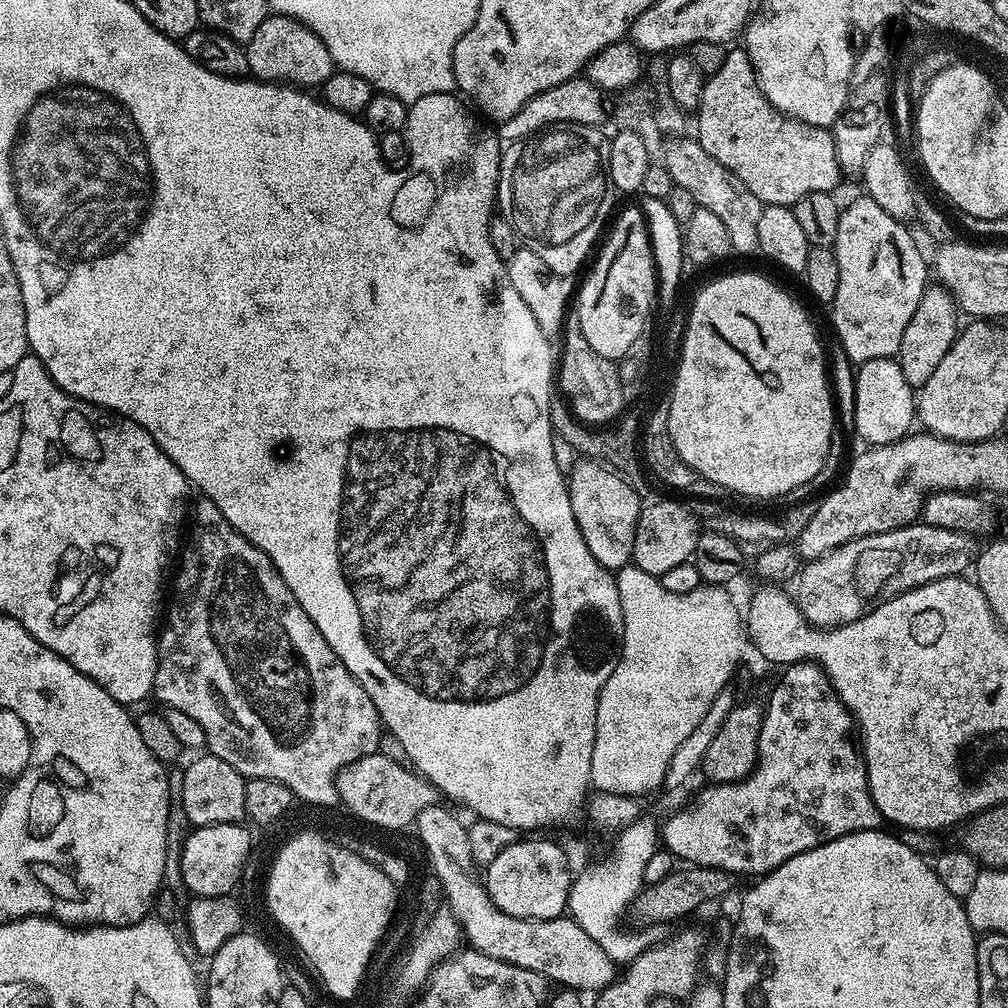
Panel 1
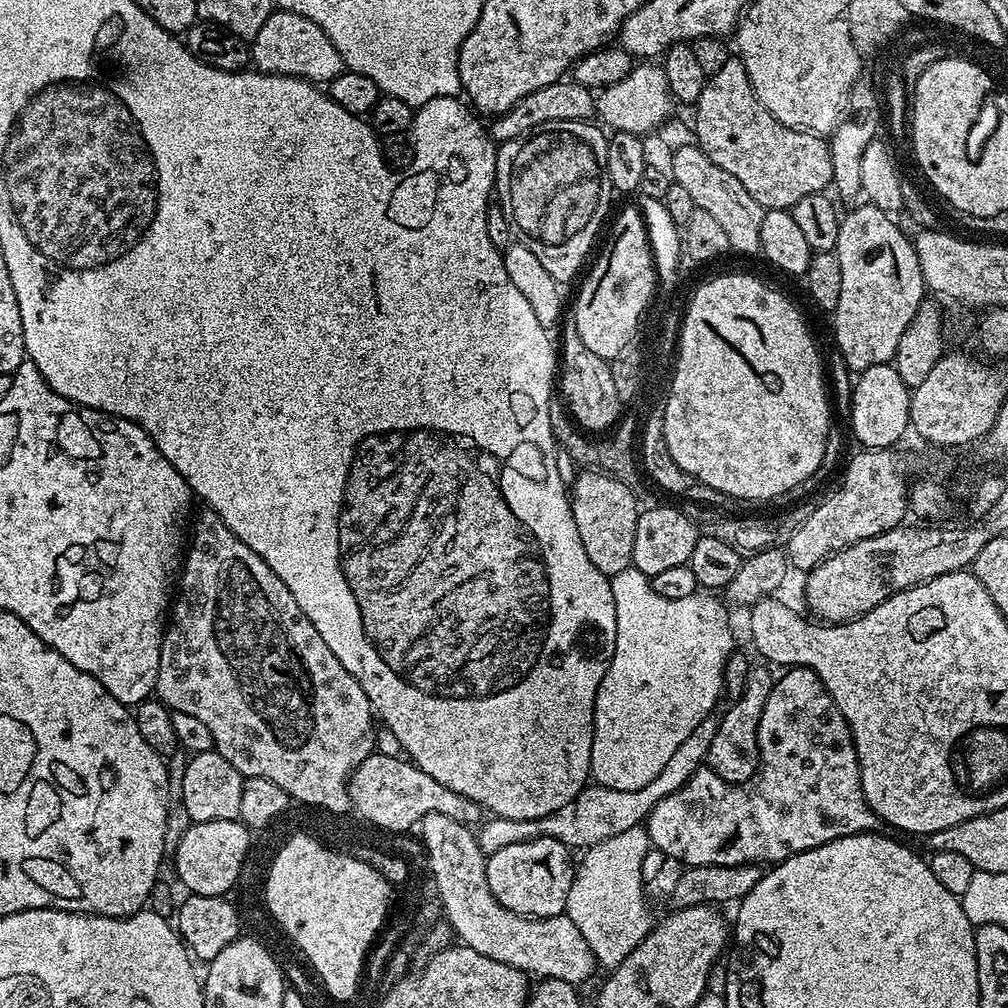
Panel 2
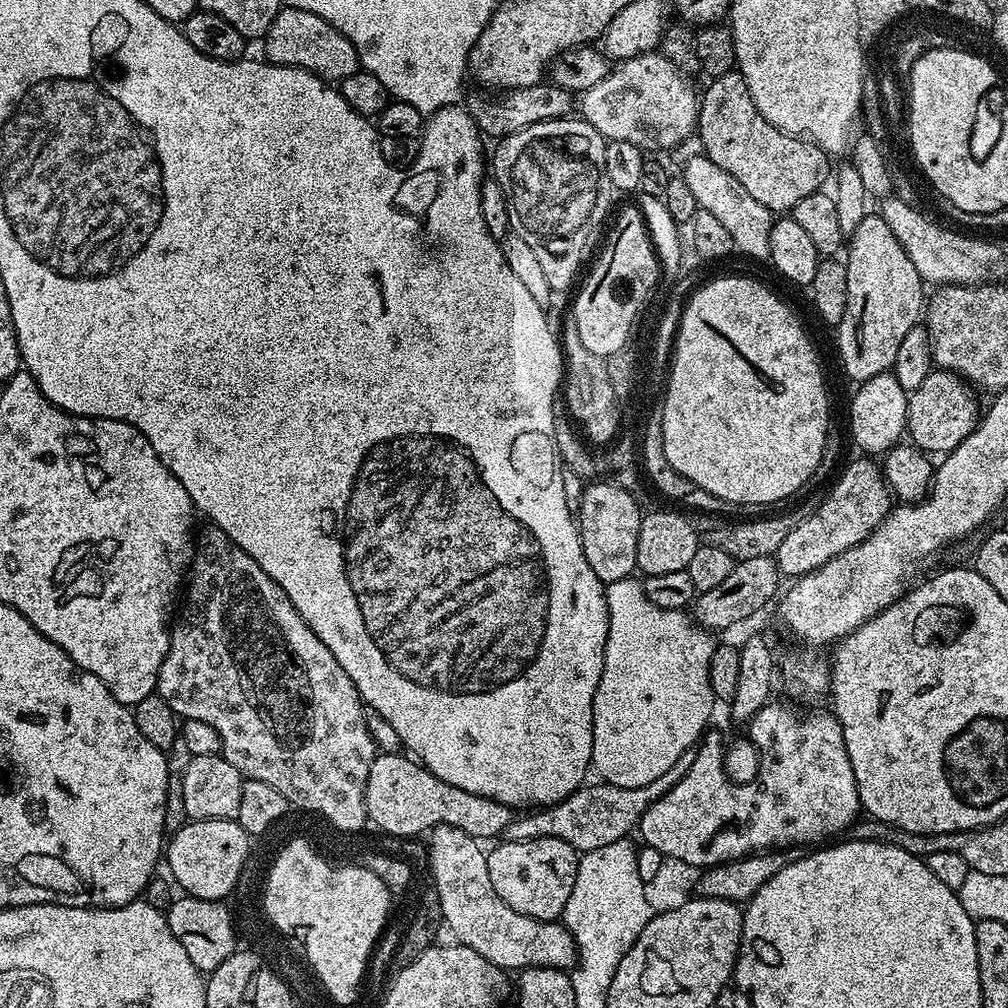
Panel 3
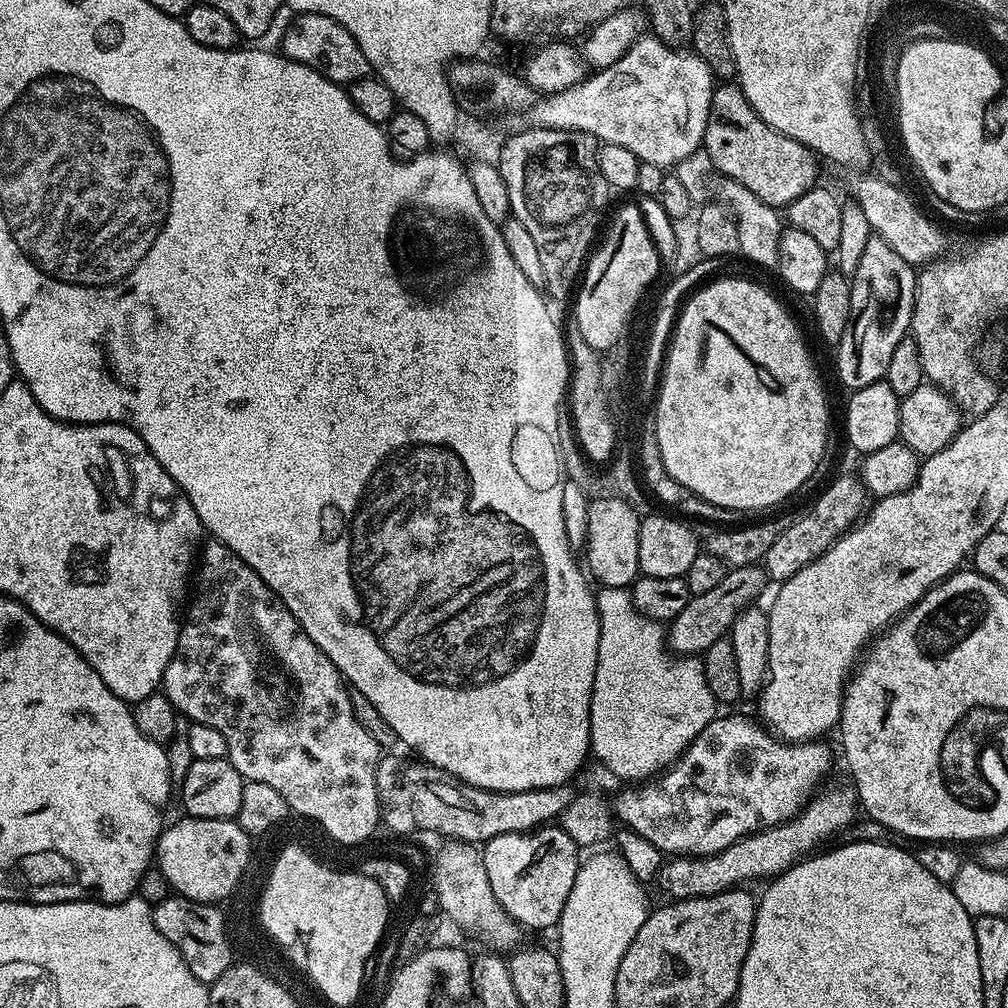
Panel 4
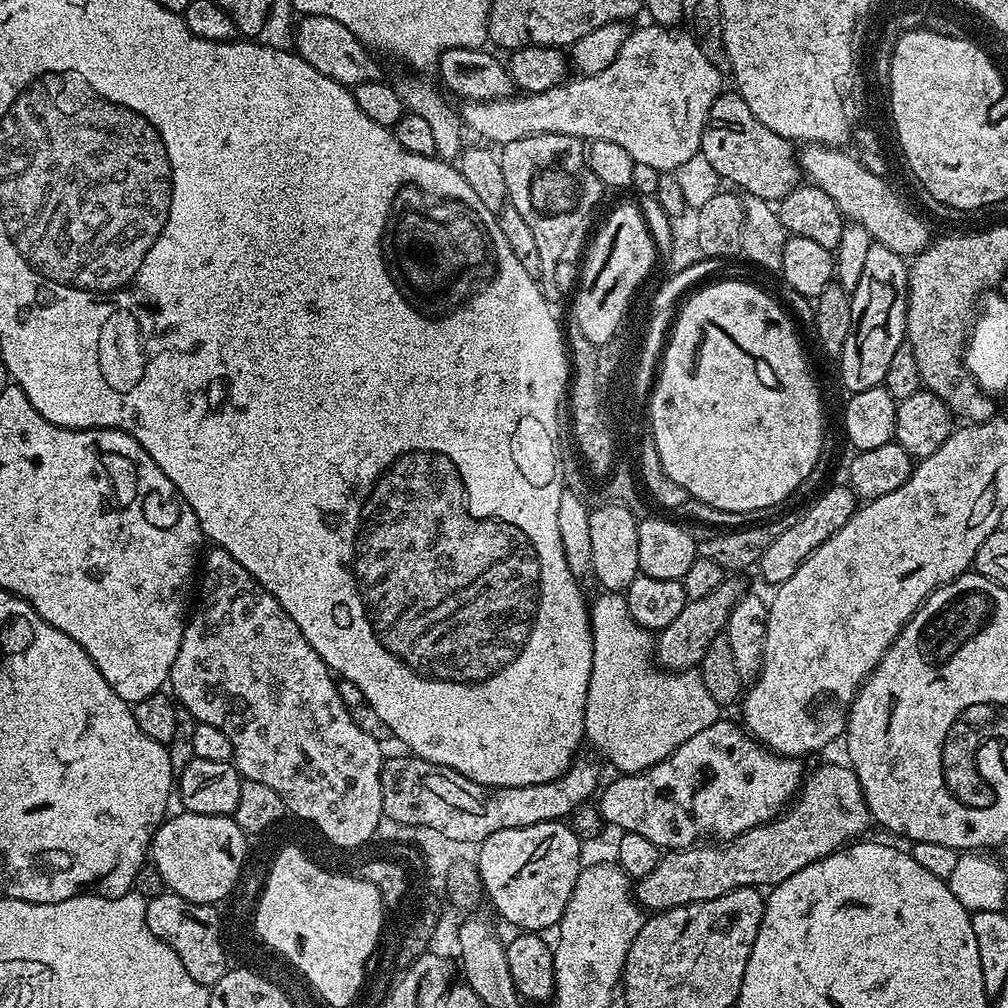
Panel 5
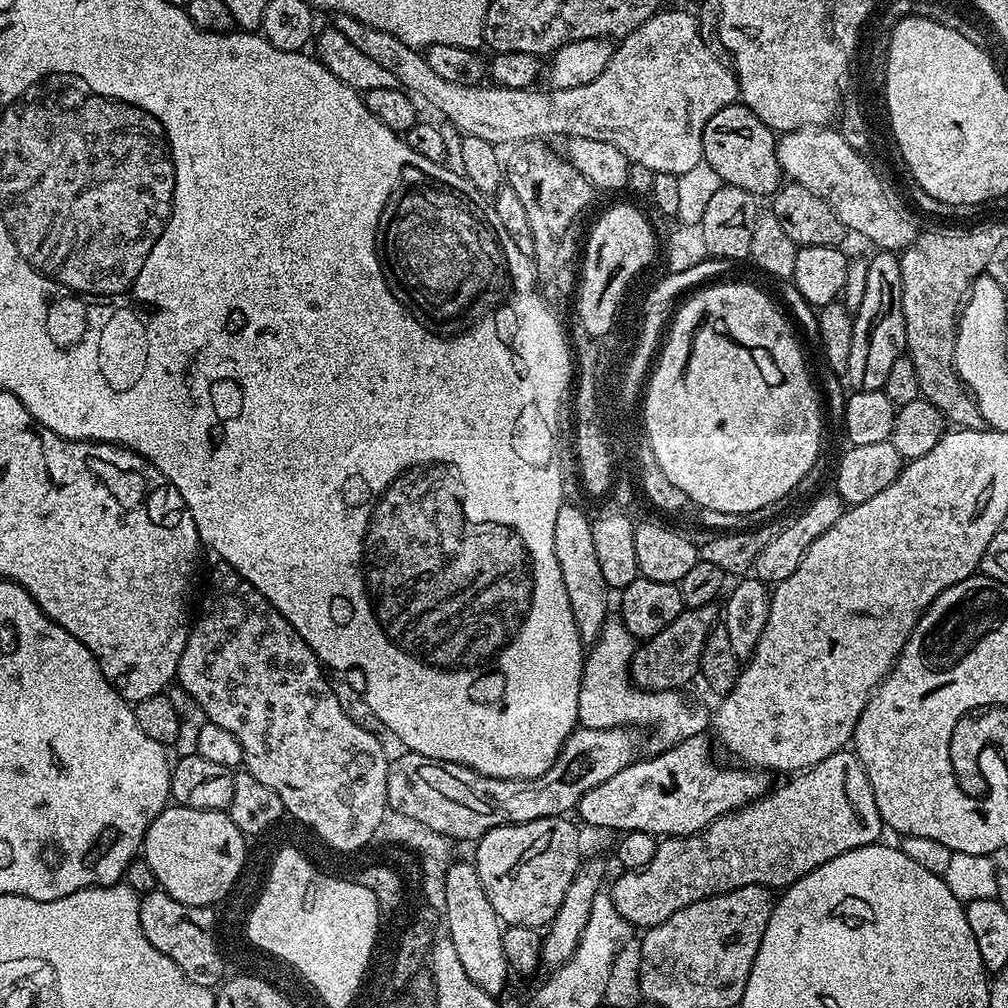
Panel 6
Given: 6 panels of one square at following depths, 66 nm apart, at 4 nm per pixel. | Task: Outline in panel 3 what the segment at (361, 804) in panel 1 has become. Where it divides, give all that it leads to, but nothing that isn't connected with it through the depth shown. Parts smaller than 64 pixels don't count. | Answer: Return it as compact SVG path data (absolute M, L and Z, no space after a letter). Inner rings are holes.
M404 754L377 755L370 766L368 778L371 781L369 803L372 816L390 830L388 836L392 838L416 836L419 832L427 833L440 824L449 824L475 836L481 842L487 842L491 836L499 837L514 819L513 809L507 804L458 790L442 782L423 764Z

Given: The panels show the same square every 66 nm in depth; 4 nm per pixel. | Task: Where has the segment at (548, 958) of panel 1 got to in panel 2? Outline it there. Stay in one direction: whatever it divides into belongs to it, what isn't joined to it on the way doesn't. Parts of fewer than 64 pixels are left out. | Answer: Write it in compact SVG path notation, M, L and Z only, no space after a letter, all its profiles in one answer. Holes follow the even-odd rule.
M426 814L426 818L421 820L418 825L418 833L424 839L424 848L428 851L428 864L430 869L430 875L439 876L440 888L443 888L445 900L448 901L448 905L445 912L452 915L452 920L455 920L454 932L458 937L459 943L465 948L473 948L478 950L478 954L486 954L486 958L494 958L498 962L506 962L506 966L514 966L518 970L527 972L536 978L543 978L545 980L561 980L567 984L575 984L577 986L583 985L583 980L588 980L592 975L598 971L598 963L594 953L590 950L590 946L586 942L586 938L582 938L582 930L578 930L578 926L574 926L574 922L566 914L559 916L545 916L543 918L533 918L530 916L520 916L517 912L511 912L509 908L504 908L494 898L494 894L490 890L488 885L488 879L486 878L486 857L479 849L479 843L476 841L477 833L473 831L471 827L462 822L458 822L454 818L450 818L446 814Z

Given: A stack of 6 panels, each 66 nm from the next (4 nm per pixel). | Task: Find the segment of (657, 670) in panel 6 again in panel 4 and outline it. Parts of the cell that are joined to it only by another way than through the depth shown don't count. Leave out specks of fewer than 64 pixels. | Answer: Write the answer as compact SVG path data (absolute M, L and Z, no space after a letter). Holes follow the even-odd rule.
M748 564L745 568L725 571L722 582L707 594L693 596L686 610L678 614L670 624L670 646L678 654L703 654L714 642L725 639L731 633L732 624L745 608L753 607L764 592L764 584L769 583L768 573L763 567Z

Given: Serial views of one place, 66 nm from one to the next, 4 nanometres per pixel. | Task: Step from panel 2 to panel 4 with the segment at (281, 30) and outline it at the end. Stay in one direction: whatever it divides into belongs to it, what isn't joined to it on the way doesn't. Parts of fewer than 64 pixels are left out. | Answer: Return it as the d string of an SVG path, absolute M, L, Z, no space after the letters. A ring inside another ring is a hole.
M301 12L291 18L293 20L289 22L288 29L285 30L284 37L278 45L283 56L302 66L310 66L314 71L321 72L327 80L332 80L341 86L350 85L370 75L372 67L366 54L362 54L350 30L334 22L334 18L313 12Z

